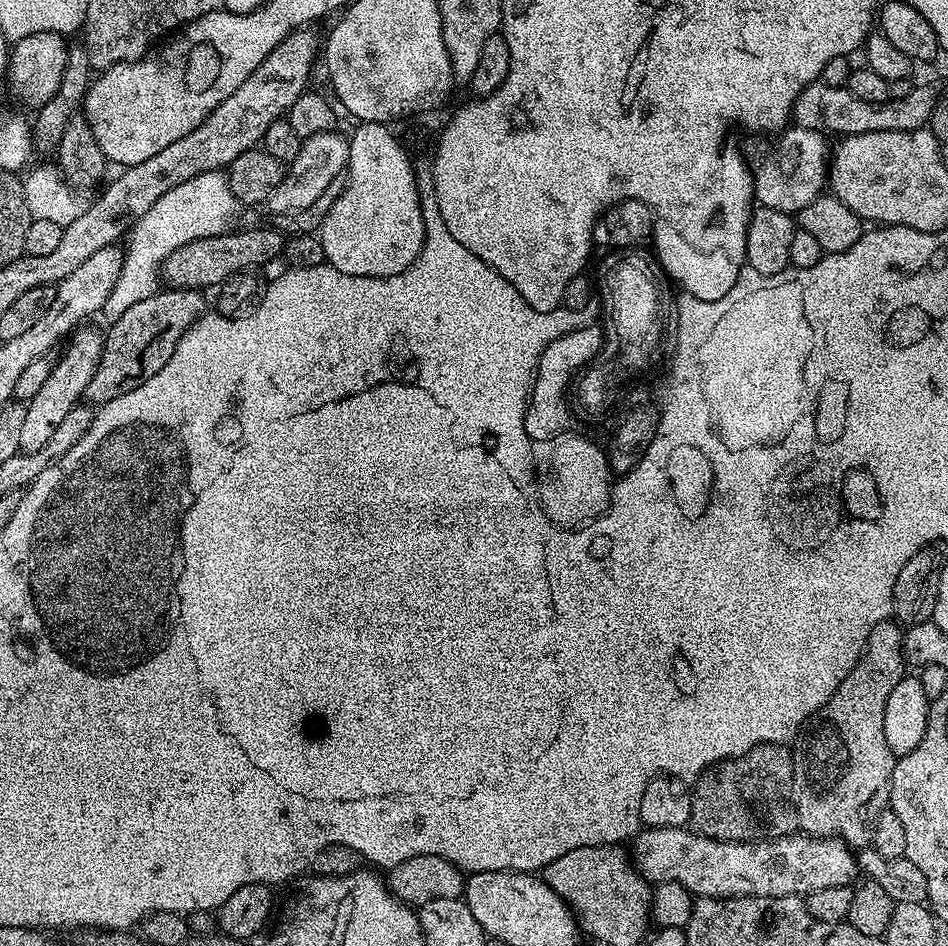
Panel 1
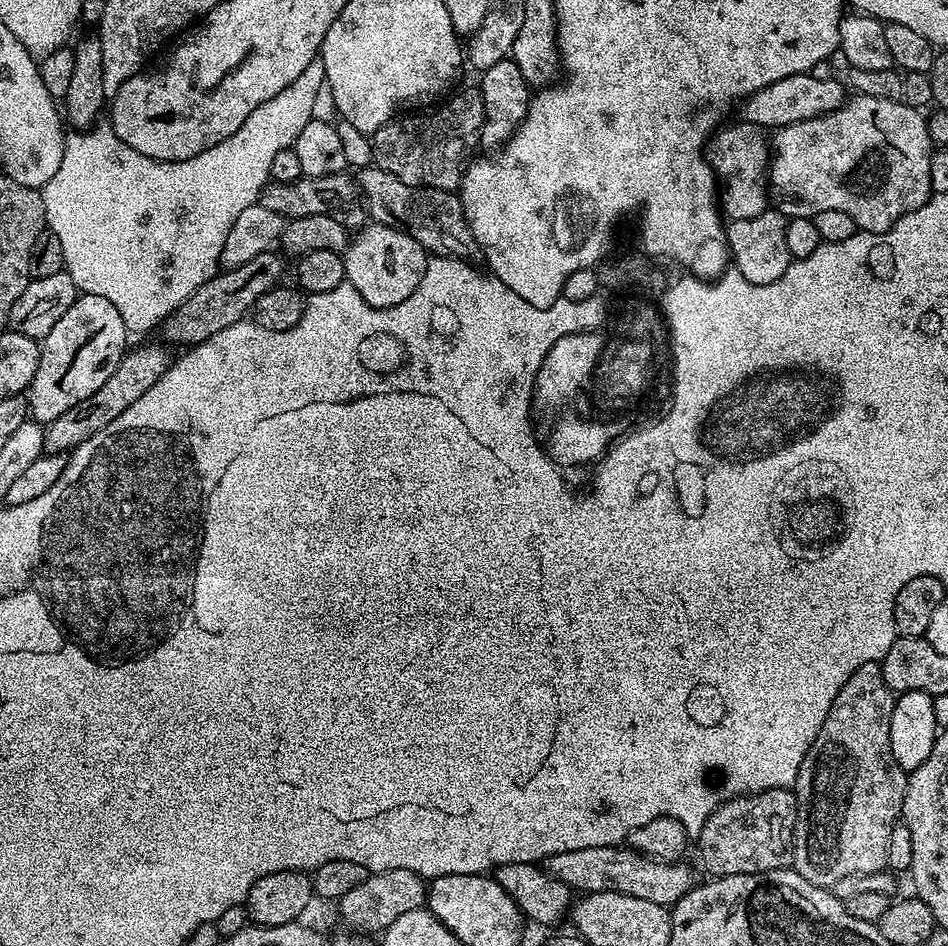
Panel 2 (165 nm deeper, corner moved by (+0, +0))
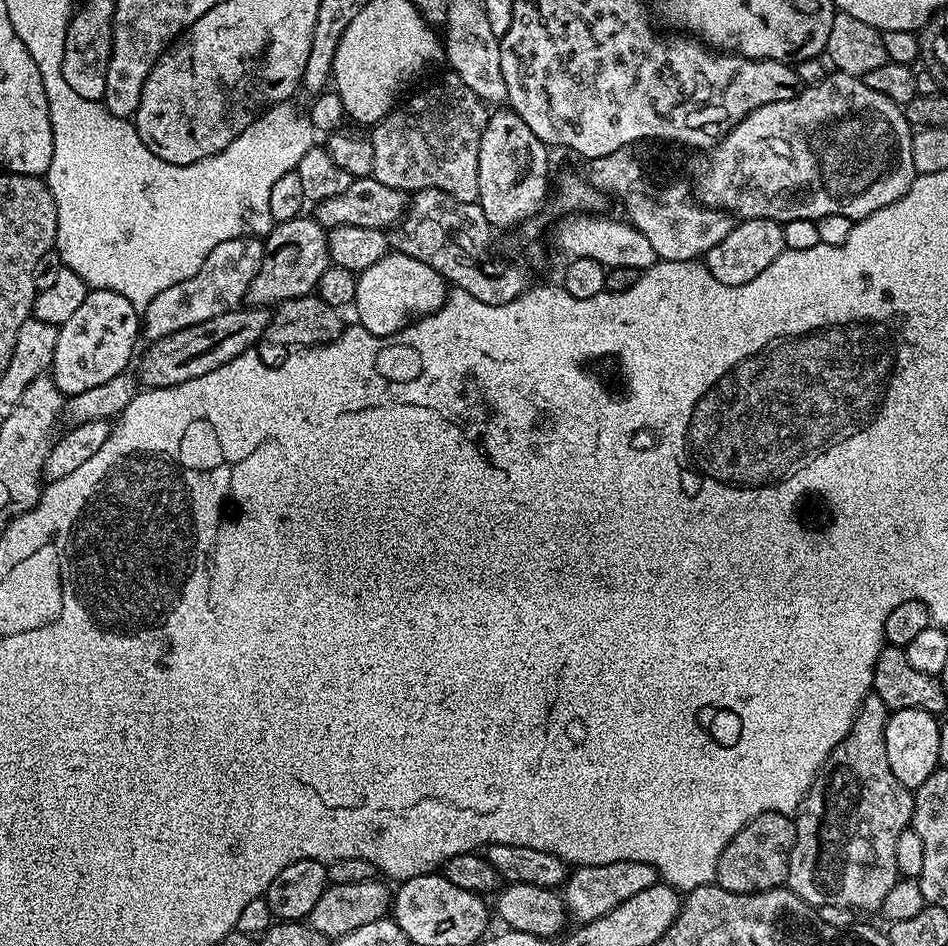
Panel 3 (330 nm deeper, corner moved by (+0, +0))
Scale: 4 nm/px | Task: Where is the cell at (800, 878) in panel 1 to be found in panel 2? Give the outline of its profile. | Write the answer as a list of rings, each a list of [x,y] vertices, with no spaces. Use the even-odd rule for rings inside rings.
[[[590,846],[586,850],[554,854],[546,862],[546,871],[549,876],[580,894],[617,892],[665,906],[677,904],[694,887],[692,872],[684,862],[654,860],[627,846]]]

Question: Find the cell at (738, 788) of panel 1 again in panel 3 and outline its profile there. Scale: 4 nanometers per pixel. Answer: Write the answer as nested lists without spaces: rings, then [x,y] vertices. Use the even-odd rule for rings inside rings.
[[[767,812],[754,818],[722,850],[716,867],[715,883],[731,892],[765,892],[787,885],[790,854],[796,841],[796,822],[792,816]]]

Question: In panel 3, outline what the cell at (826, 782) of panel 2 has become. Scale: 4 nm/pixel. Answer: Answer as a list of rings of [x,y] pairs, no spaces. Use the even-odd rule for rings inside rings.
[[[870,694],[864,699],[854,718],[851,730],[848,731],[842,742],[838,742],[836,749],[828,755],[826,762],[818,770],[810,790],[805,794],[799,812],[795,813],[796,841],[794,842],[794,850],[790,854],[787,887],[791,888],[794,894],[798,894],[798,898],[802,898],[817,910],[829,904],[845,910],[855,910],[857,913],[859,913],[858,911],[875,913],[882,906],[886,894],[890,894],[890,886],[894,886],[894,882],[898,879],[898,862],[894,862],[894,846],[898,842],[898,834],[902,834],[902,830],[906,830],[911,825],[914,792],[913,789],[902,786],[902,782],[898,782],[898,778],[894,778],[894,774],[890,774],[890,762],[886,758],[886,722],[889,715],[890,709],[882,702],[882,698]]]

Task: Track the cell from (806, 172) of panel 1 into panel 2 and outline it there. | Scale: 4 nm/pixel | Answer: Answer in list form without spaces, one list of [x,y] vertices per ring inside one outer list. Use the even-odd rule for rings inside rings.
[[[739,122],[728,129],[717,131],[706,145],[708,165],[722,185],[722,212],[729,221],[758,218],[769,211],[768,169],[770,167],[770,140],[765,129],[755,124]],[[724,196],[724,200],[723,200]]]

